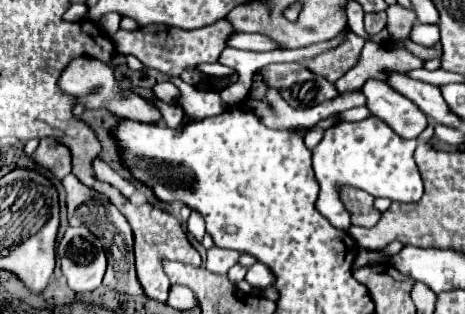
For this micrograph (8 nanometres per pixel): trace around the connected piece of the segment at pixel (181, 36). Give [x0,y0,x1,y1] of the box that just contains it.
[112,18,232,74]

